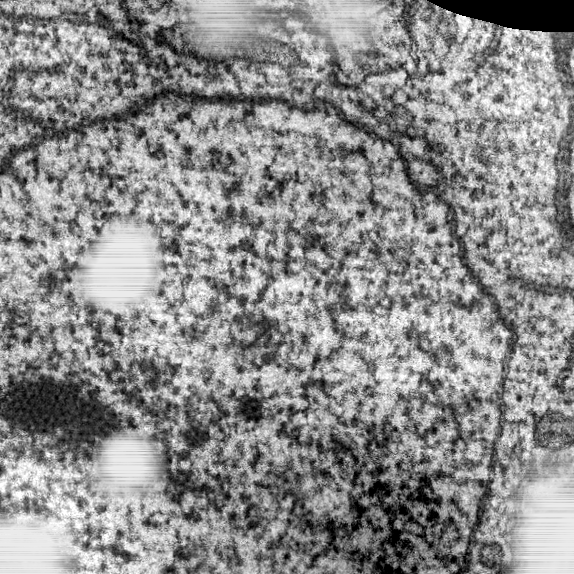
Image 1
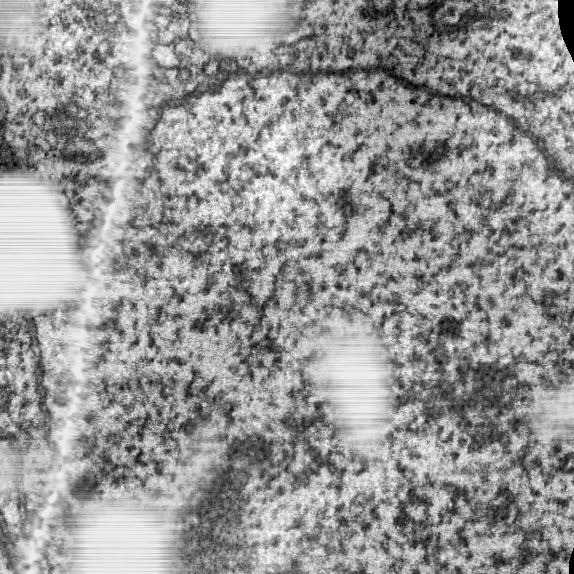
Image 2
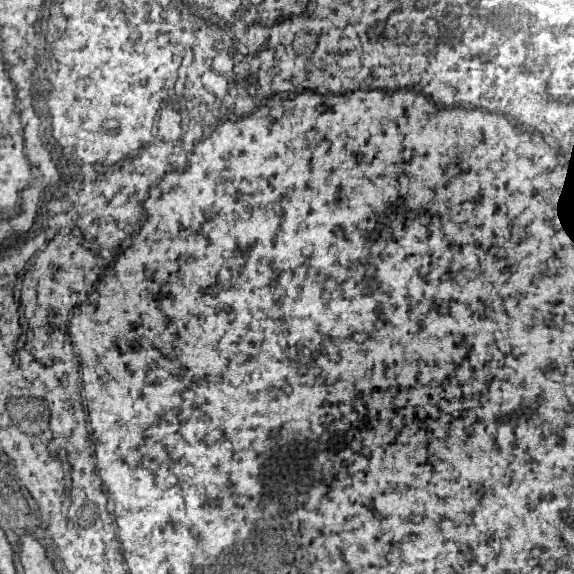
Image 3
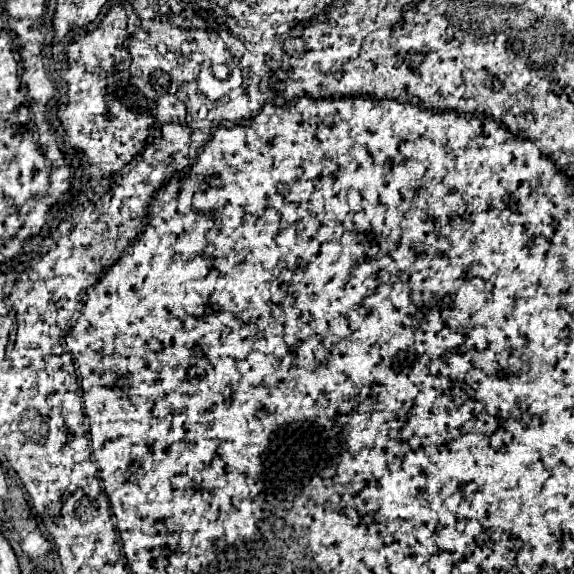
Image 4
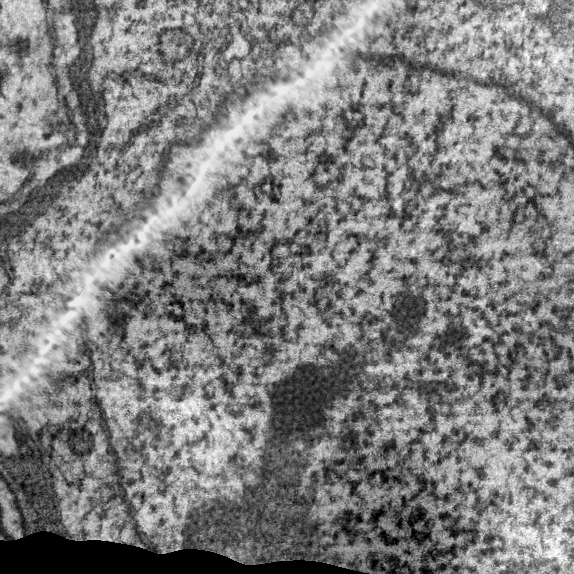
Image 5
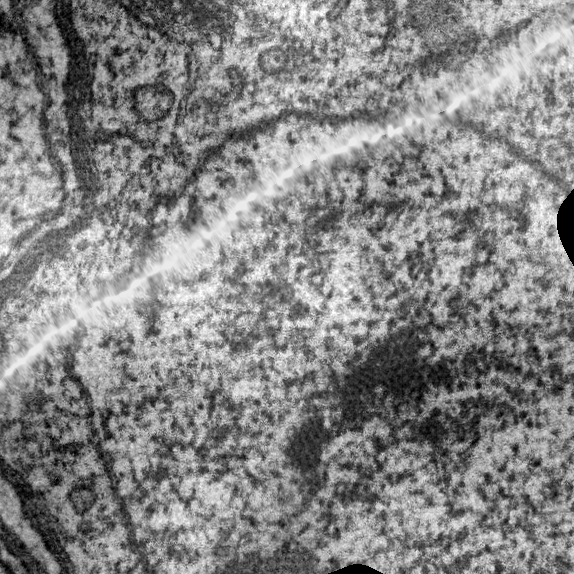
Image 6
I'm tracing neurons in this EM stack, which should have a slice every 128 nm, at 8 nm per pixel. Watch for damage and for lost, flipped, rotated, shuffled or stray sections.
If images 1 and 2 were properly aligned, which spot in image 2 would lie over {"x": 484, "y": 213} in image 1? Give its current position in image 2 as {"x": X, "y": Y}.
{"x": 72, "y": 178}

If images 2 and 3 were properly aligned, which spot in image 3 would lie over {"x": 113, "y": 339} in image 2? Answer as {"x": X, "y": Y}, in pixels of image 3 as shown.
{"x": 156, "y": 359}

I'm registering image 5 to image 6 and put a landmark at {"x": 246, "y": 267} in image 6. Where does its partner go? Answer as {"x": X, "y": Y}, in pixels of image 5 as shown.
{"x": 253, "y": 219}

